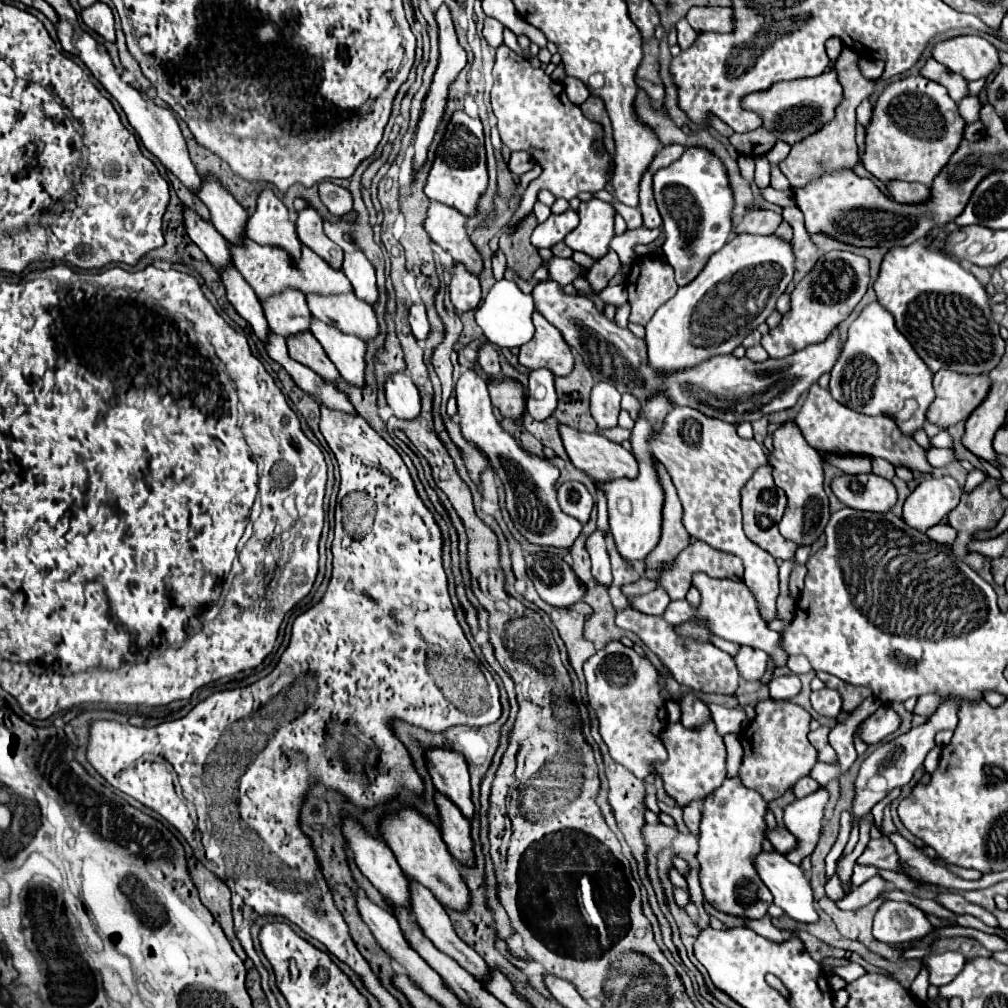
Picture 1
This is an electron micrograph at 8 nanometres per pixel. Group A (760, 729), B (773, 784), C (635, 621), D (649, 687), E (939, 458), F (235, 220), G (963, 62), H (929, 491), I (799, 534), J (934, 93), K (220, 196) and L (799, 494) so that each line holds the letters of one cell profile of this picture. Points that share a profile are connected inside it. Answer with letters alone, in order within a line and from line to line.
A B
C
D
E
F K
G
H
I L
J

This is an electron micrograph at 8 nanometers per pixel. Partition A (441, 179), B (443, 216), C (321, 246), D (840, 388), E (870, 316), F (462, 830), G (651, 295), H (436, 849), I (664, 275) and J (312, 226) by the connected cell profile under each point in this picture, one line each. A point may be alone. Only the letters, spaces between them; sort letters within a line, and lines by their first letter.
A
B
C J
D E
F
G I
H

